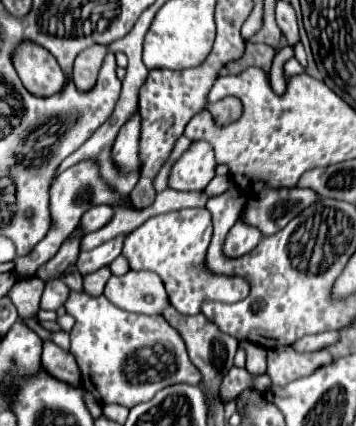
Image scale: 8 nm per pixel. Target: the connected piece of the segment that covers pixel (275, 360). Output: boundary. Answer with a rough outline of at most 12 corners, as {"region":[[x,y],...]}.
{"region":[[293,347],[267,353],[273,385],[287,385],[331,363],[327,349],[299,353]]}

